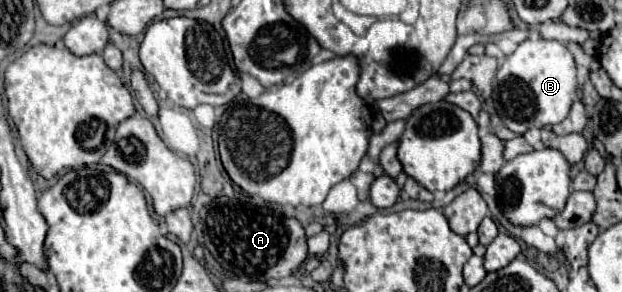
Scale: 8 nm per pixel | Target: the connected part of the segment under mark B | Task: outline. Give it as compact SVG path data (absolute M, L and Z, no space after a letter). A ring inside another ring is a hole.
M531 36L517 46L517 50L505 58L497 70L495 80L495 110L503 124L515 134L523 134L529 128L545 128L559 124L573 104L577 94L577 70L571 52L559 40L545 40Z

